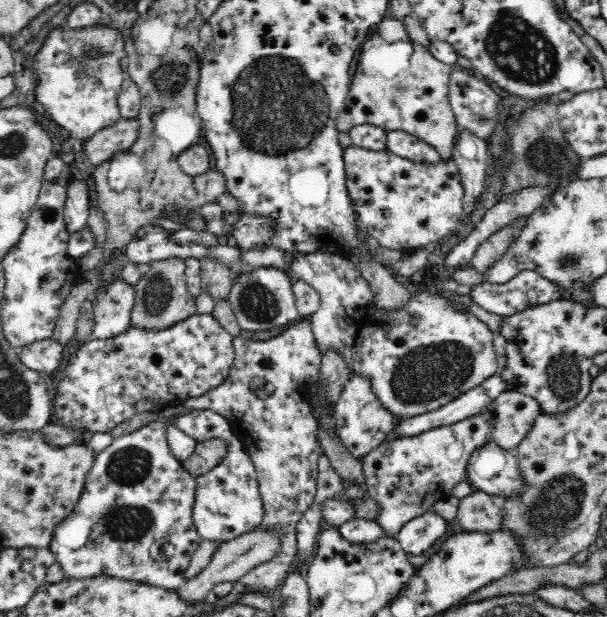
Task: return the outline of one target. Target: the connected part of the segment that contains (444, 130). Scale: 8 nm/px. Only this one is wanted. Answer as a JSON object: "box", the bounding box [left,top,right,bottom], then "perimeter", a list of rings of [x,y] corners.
{"box":[338,18,457,160],"perimeter":[[[384,18],[376,33],[363,42],[357,69],[340,116],[338,132],[366,124],[385,132],[406,132],[432,146],[442,160],[451,159],[457,121],[449,104],[449,76],[454,67],[436,60],[425,46],[406,35],[402,21]]]}

